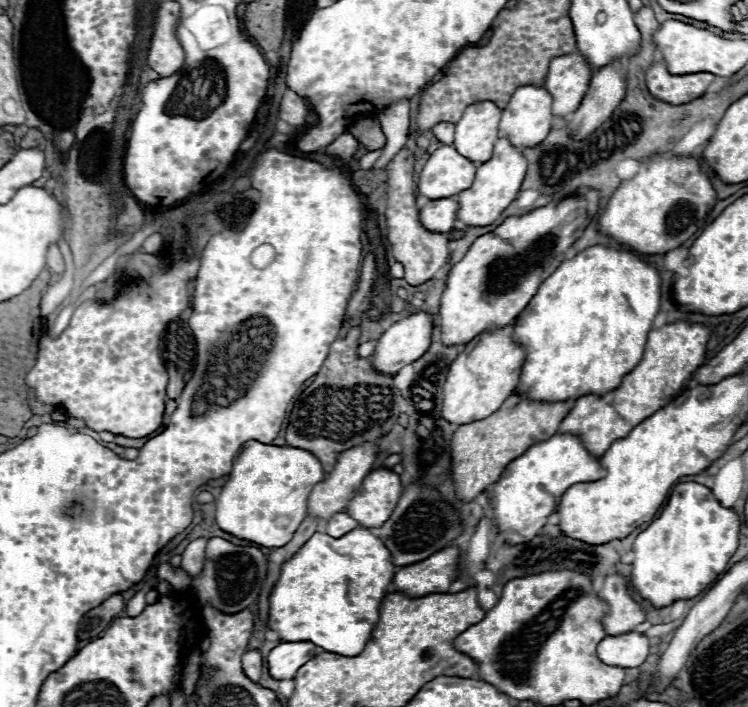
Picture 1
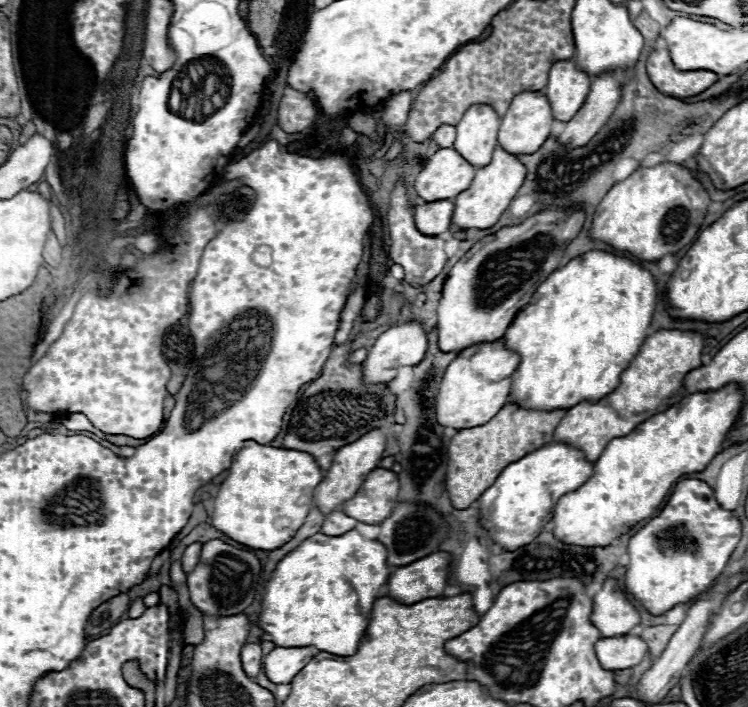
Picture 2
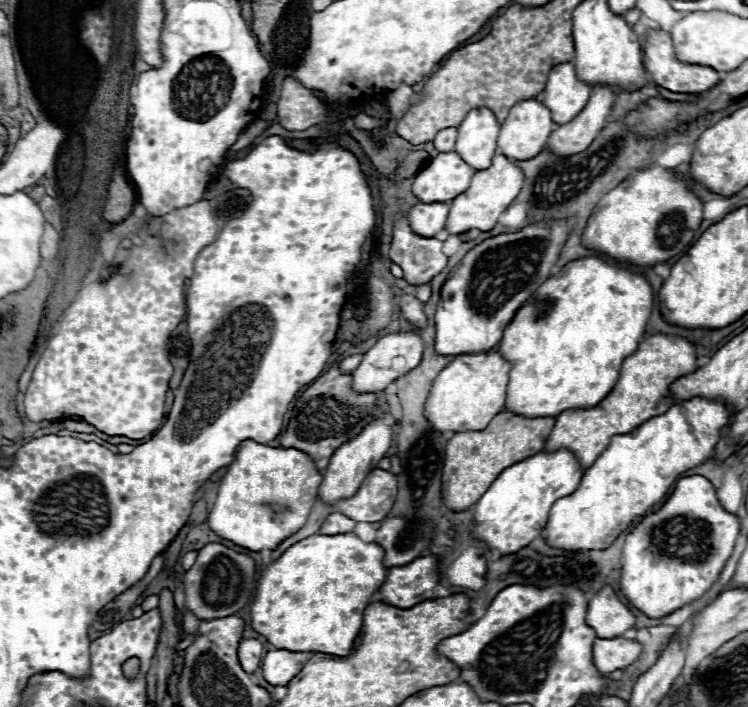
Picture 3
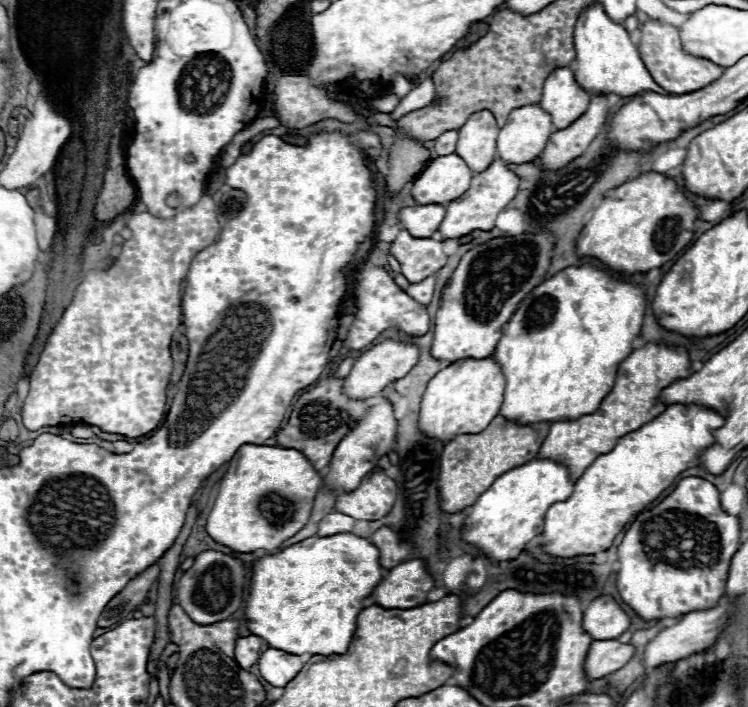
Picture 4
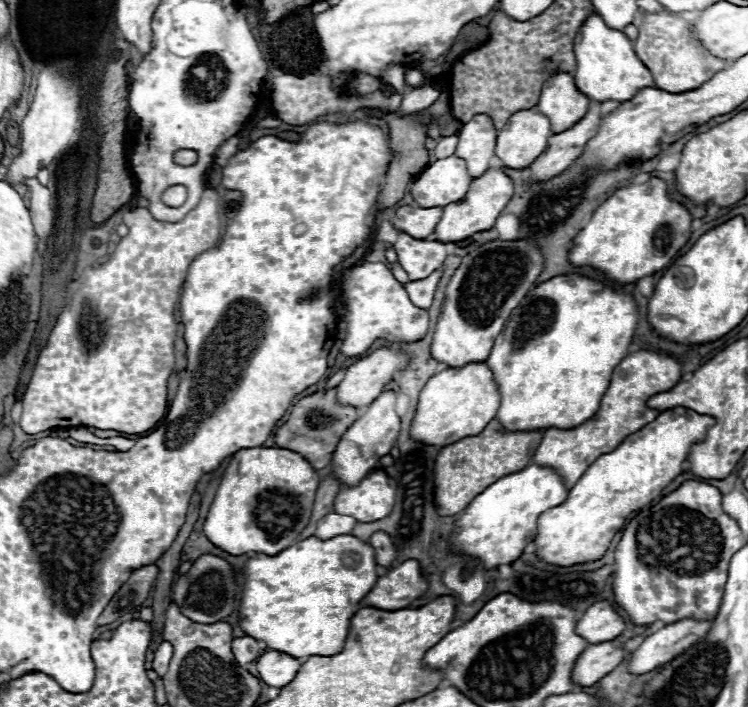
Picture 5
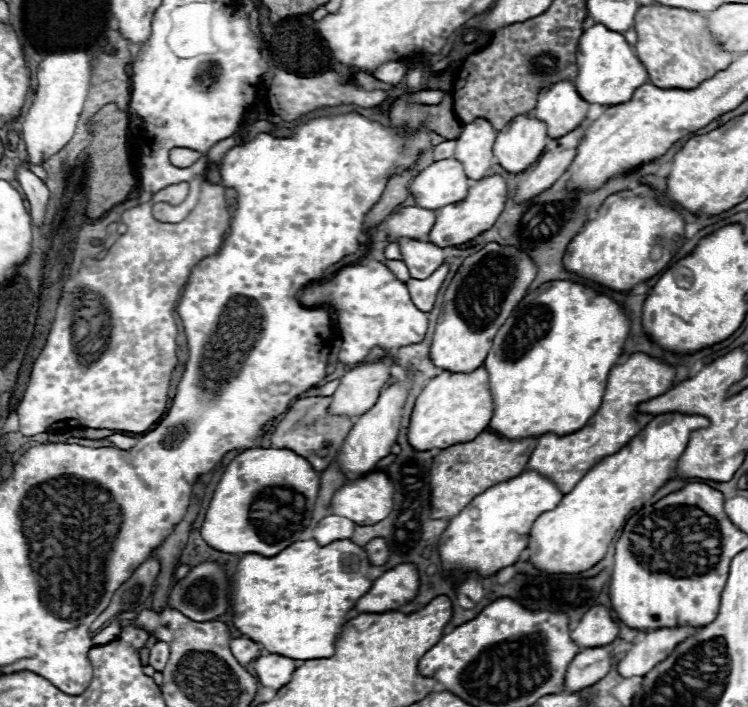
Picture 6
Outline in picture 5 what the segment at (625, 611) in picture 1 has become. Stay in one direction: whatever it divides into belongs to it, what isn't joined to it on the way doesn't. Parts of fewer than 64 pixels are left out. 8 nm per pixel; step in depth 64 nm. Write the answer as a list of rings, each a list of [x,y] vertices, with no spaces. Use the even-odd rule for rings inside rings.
[[[604,600],[592,604],[576,624],[576,634],[582,636],[588,644],[610,642],[618,638],[622,630],[624,630],[622,616],[612,608],[610,602]]]

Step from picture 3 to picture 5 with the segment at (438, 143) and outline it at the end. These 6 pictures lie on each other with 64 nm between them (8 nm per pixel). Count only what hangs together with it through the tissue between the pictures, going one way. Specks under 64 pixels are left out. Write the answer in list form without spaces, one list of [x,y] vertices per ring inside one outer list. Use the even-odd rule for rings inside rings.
[[[446,136],[446,138],[442,138],[442,140],[438,142],[438,146],[434,148],[434,156],[436,156],[436,158],[448,158],[450,154],[454,154],[456,142],[458,142],[456,136]]]

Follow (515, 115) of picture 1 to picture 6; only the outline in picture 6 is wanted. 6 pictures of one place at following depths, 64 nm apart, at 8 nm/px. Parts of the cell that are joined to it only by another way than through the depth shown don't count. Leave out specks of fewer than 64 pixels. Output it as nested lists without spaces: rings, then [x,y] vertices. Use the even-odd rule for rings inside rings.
[[[516,116],[504,130],[498,132],[494,156],[506,172],[518,174],[540,158],[546,142],[546,126],[540,120]]]

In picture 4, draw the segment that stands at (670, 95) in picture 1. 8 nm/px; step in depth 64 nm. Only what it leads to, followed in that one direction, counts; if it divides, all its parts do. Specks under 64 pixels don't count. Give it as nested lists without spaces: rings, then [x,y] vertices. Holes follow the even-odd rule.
[[[648,20],[642,24],[640,32],[642,32],[638,42],[640,56],[646,68],[650,70],[654,82],[670,94],[686,94],[690,90],[700,90],[702,86],[708,86],[710,82],[714,82],[724,70],[722,66],[706,58],[694,58],[692,54],[686,54],[686,50],[682,50],[678,28],[672,24],[666,24],[662,20]]]

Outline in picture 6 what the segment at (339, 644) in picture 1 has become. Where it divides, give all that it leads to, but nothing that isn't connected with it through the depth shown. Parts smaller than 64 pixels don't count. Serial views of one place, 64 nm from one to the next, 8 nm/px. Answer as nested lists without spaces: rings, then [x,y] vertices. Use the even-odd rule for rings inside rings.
[[[300,540],[270,558],[260,554],[244,554],[232,576],[234,626],[246,638],[262,644],[270,654],[280,654],[292,660],[330,658],[334,654],[334,640],[346,622],[346,614],[372,586],[366,578],[368,570],[370,562],[364,548],[350,540],[338,540],[328,546],[318,546],[316,540]]]

